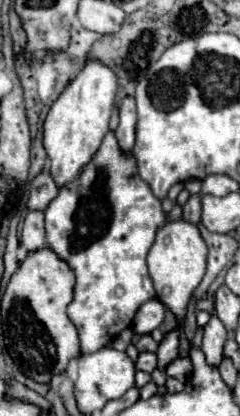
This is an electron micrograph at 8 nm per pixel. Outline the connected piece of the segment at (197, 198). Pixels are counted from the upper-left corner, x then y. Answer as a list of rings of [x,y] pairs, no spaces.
[[[195,194],[187,200],[187,204],[183,206],[183,218],[189,220],[191,224],[199,224],[199,220],[201,220],[201,194]]]

